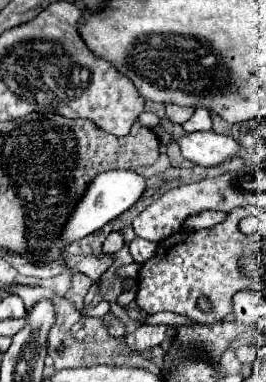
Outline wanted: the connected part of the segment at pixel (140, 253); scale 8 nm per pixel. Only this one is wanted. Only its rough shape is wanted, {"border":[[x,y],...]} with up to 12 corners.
{"border":[[147,239],[129,243],[135,263],[143,265],[157,249]]}

